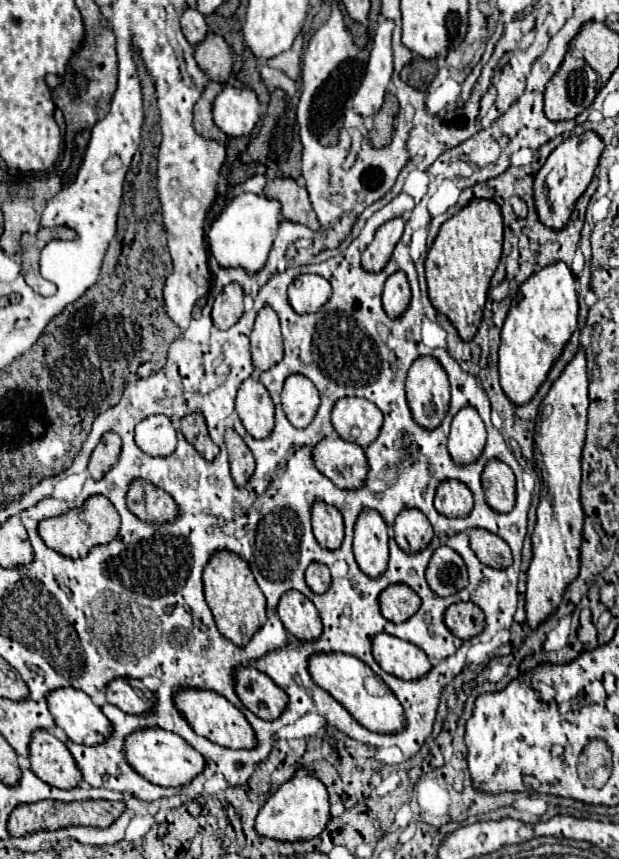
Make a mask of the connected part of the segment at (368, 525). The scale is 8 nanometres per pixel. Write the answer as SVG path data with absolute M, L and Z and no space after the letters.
M361 513L355 523L355 539L353 539L353 553L359 569L367 577L381 577L387 571L389 561L389 527L385 525L383 517L373 513Z

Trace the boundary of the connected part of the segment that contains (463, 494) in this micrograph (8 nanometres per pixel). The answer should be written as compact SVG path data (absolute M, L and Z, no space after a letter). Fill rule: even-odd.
M443 481L435 493L435 509L445 517L467 517L473 509L473 493L459 481Z

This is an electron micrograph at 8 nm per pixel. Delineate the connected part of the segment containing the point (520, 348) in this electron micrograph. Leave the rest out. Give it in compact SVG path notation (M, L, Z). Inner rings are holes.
M565 263L547 265L521 285L501 329L499 345L501 387L511 403L525 405L535 397L553 363L561 357L567 341L577 329L579 303L575 289L575 277Z

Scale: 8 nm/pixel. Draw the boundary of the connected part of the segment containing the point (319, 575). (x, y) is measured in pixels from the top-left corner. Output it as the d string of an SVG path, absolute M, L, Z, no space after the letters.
M311 563L305 571L305 581L309 585L309 589L317 595L325 593L331 585L331 575L329 575L329 569L325 565L319 565L319 563Z

